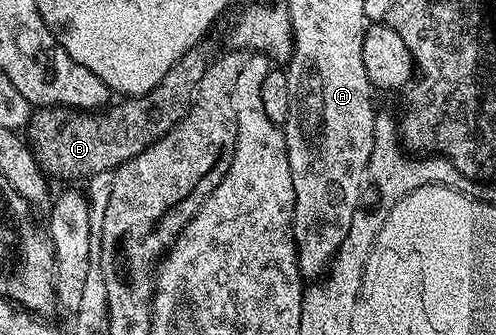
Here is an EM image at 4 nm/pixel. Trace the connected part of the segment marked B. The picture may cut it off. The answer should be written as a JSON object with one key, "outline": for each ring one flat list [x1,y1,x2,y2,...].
{"outline":[[206,40,197,42,191,50,184,52,184,56,180,56,180,60,176,60,176,64,168,68,164,80,160,80,160,84,156,84,156,88,152,88,146,94,123,97,118,100,118,103,115,101,97,112,71,110,65,106,43,106,35,109,31,113,30,122,26,125,24,134,28,139,29,149,34,151,34,159,38,161,38,167,42,169,43,174,51,179,81,178,81,180,87,180,96,176,97,173,117,170,119,166,132,160,132,156,140,156,144,148,156,144,156,140,164,137,193,106,200,80,204,80,204,72,210,67,212,61,208,43,209,41]]}

